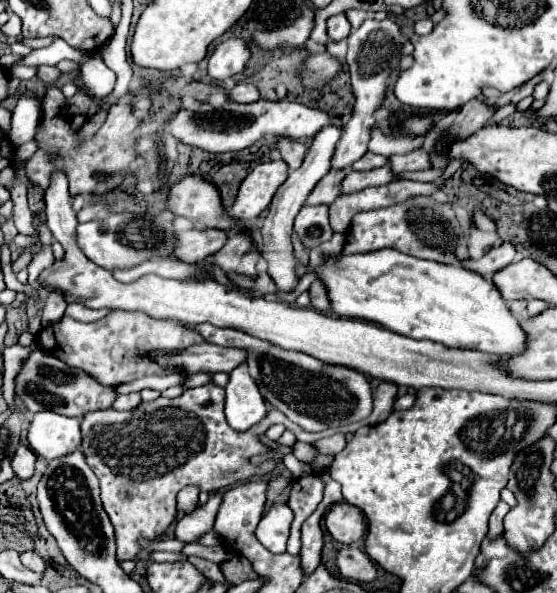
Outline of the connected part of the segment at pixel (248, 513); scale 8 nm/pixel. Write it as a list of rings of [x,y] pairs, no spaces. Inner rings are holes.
[[[252,480],[246,484],[238,484],[230,490],[224,492],[218,516],[216,516],[216,524],[214,528],[220,532],[220,536],[224,538],[226,546],[230,550],[238,550],[242,556],[246,556],[254,570],[260,574],[260,542],[254,536],[254,530],[262,518],[264,512],[264,490],[266,490],[266,482],[264,480]]]

